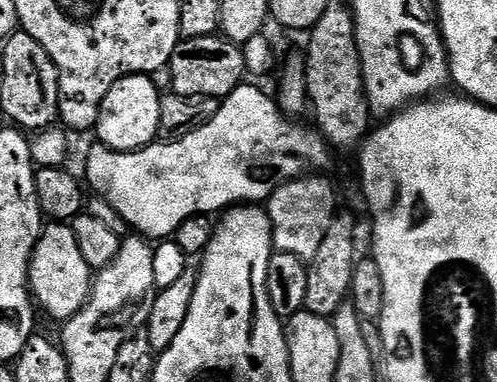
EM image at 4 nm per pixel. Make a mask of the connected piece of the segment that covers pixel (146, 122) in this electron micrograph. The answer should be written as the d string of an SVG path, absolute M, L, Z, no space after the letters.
M133 73L129 77L119 79L119 83L115 83L111 91L107 91L101 104L99 119L95 126L96 140L106 145L108 149L124 153L154 144L158 140L157 128L162 96L162 90L155 87L149 75Z

